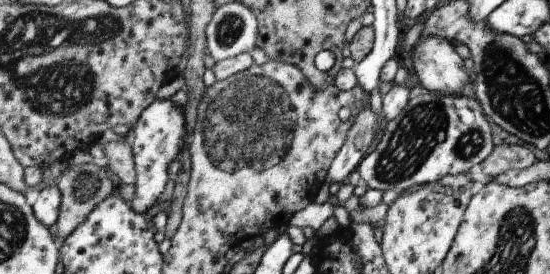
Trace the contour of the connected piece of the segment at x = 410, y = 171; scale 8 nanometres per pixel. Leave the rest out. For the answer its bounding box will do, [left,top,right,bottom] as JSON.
[355,90,492,193]

